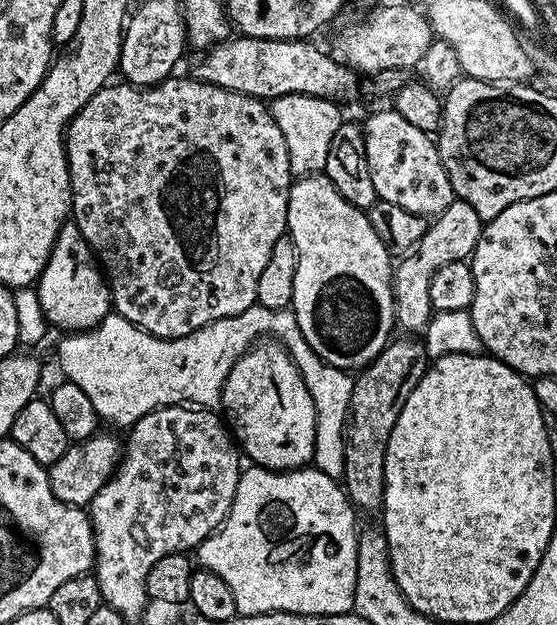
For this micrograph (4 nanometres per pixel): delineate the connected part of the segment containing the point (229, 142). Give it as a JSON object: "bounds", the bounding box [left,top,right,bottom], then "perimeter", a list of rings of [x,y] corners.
{"bounds":[65,75,293,341],"perimeter":[[[172,75],[159,85],[146,87],[108,83],[98,89],[85,107],[81,107],[65,130],[67,170],[71,173],[69,213],[103,270],[107,286],[111,289],[114,312],[129,319],[129,323],[138,329],[165,341],[189,335],[211,321],[241,315],[241,311],[256,304],[257,279],[261,279],[261,271],[265,271],[265,263],[269,263],[273,255],[273,243],[287,233],[287,204],[293,184],[285,135],[281,135],[281,127],[277,127],[270,108],[260,98],[234,93],[232,89],[210,85],[208,81],[197,81],[190,75],[179,76]]]}

